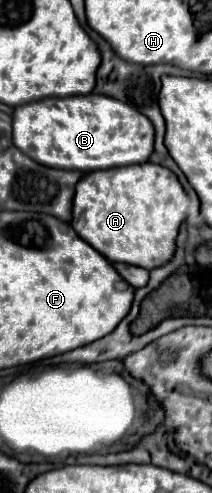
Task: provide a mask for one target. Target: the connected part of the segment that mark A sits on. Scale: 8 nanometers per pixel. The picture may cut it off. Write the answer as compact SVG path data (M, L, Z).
M144 162L144 164L118 166L110 170L94 170L84 174L80 178L80 184L76 184L76 192L72 198L72 228L82 236L82 240L86 240L110 262L124 262L152 270L166 264L172 258L178 228L186 218L188 206L190 200L182 184L178 182L176 174L164 166Z

